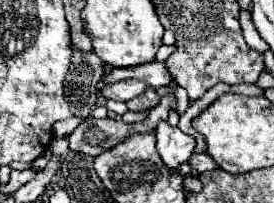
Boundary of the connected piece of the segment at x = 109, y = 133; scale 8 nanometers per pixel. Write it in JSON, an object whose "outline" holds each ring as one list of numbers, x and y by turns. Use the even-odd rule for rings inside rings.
{"outline":[[165,95,163,101,149,111,145,121,139,123,123,123,121,119,87,119,69,135,69,149,83,155,101,155,103,151,113,149,123,143,125,137,135,133,155,131,161,121,167,121,169,105,175,103,175,97]]}

